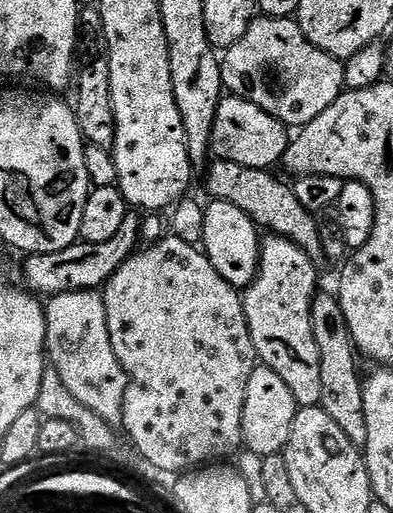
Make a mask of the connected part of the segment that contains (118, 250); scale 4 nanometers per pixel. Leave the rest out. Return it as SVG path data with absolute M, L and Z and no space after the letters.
M127 212L124 224L116 235L108 239L108 243L88 243L82 241L69 245L66 249L51 253L31 253L22 265L22 277L25 288L35 295L53 295L56 293L71 293L92 289L101 290L110 282L110 277L139 248L138 240L142 237L142 221L137 212Z

